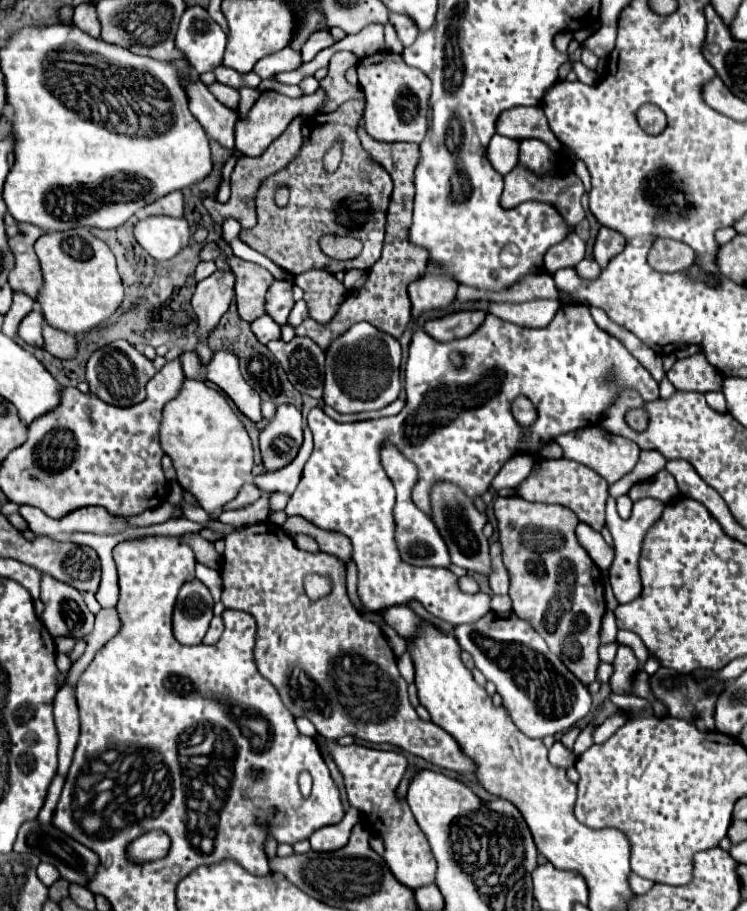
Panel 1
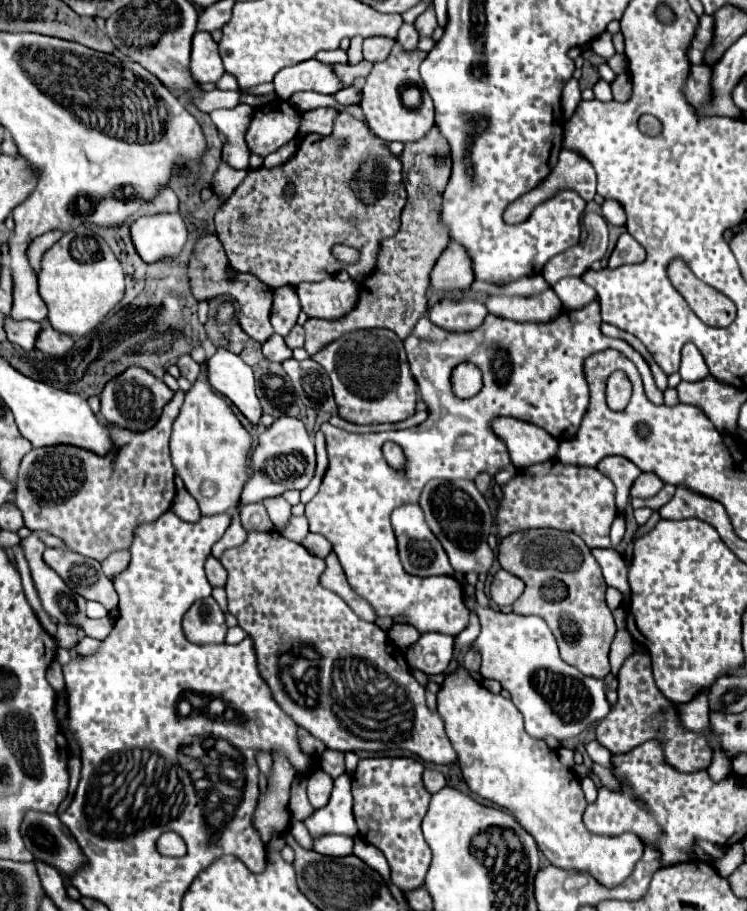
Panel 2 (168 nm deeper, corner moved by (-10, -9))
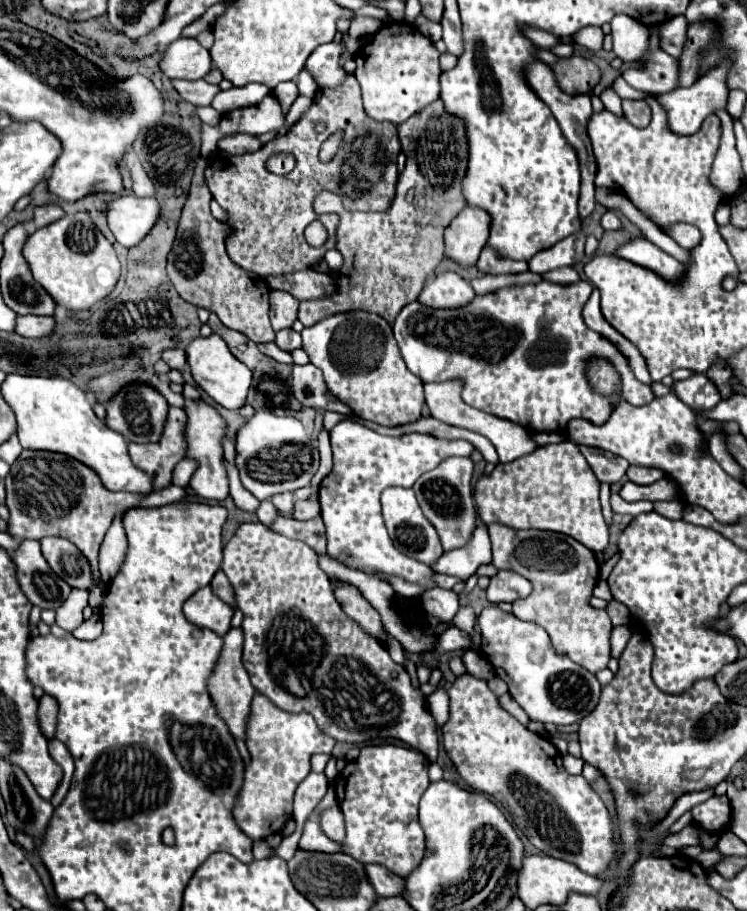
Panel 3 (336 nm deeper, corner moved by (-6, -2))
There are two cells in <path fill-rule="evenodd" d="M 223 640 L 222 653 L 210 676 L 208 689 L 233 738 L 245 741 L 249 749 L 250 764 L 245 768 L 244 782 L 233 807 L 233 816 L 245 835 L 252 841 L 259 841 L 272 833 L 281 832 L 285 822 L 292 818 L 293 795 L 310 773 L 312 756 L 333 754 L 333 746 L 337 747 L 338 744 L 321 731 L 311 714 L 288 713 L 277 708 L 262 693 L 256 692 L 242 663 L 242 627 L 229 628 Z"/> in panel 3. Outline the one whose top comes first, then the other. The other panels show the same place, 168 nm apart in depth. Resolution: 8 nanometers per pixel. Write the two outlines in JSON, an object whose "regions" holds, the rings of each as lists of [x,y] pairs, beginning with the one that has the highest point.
{"regions":[[[[242,627],[229,628],[229,632],[223,636],[224,644],[222,653],[217,662],[216,669],[212,672],[208,689],[210,697],[213,698],[220,715],[229,727],[233,738],[246,742],[247,725],[251,713],[251,703],[256,689],[250,681],[247,669],[242,663],[244,634]]],[[[255,692],[251,703],[246,744],[251,759],[245,768],[244,782],[233,807],[233,816],[245,835],[252,841],[259,841],[272,833],[281,832],[285,822],[292,818],[293,795],[310,773],[312,756],[333,754],[333,746],[338,744],[321,731],[311,714],[283,711],[258,692]]]]}

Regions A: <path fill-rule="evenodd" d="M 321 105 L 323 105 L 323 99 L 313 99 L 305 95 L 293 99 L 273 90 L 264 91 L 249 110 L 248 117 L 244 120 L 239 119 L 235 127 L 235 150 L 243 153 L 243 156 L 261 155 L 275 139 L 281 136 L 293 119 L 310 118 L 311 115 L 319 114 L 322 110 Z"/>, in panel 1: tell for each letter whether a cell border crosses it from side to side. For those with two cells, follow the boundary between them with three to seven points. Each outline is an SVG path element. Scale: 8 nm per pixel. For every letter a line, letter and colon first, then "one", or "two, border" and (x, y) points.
A: one

